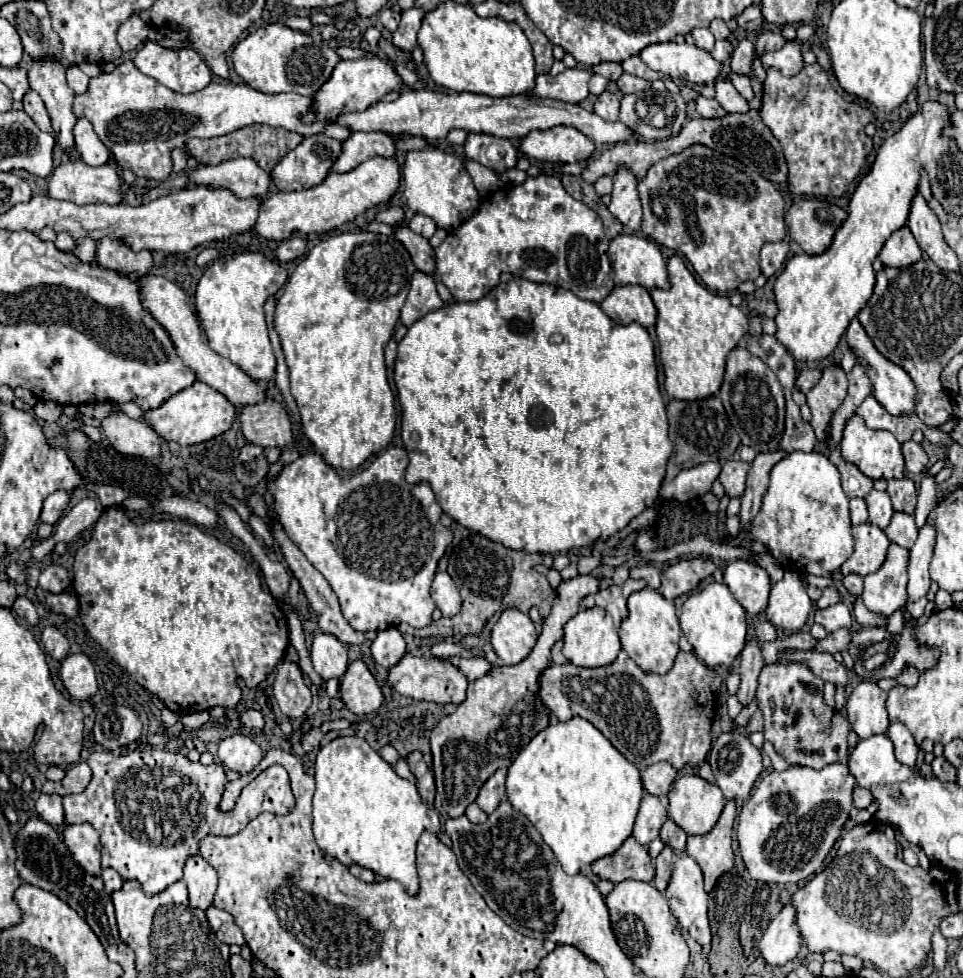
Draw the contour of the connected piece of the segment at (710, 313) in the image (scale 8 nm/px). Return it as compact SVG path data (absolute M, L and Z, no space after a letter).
M672 255L666 265L670 289L650 289L650 297L658 311L656 337L666 377L664 387L672 399L694 401L710 397L718 393L722 385L726 355L738 345L742 335L748 333L748 317L724 295L716 295L700 285L680 255Z

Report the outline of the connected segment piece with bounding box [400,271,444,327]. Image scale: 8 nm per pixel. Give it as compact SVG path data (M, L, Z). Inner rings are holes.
M414 271L410 293L406 297L406 305L402 307L400 321L408 327L412 325L412 321L418 321L420 317L424 317L424 313L430 313L432 309L440 309L440 305L444 303L436 291L434 277L422 271Z

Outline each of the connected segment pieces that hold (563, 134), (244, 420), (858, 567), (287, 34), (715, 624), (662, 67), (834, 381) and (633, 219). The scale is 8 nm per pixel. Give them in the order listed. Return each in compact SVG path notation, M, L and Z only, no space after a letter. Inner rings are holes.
M552 127L548 131L530 131L518 149L542 163L578 163L590 159L594 141L572 127Z
M266 397L260 403L244 405L240 409L240 423L246 441L260 447L280 447L294 443L292 423L284 405Z
M872 523L852 527L852 535L854 535L854 553L844 561L840 571L842 575L856 573L860 577L866 577L868 573L880 569L890 541L886 533Z
M280 23L260 25L258 29L250 31L248 37L234 45L230 59L242 81L256 91L262 93L294 91L308 97L312 97L316 89L324 85L324 81L332 75L334 65L340 61L336 51L324 45L322 39L314 39L308 33L290 29Z
M708 583L700 591L688 595L680 609L680 627L688 643L694 647L696 657L708 667L732 665L734 659L744 649L746 641L746 611L732 597L730 589L724 583Z
M676 41L648 45L640 51L640 59L650 69L692 85L714 83L722 67L708 51Z
M836 363L822 369L820 381L806 393L808 407L812 411L812 429L816 437L824 437L824 429L828 429L828 417L836 411L836 405L844 401L844 393L848 389L848 375Z
M620 167L614 175L612 203L608 205L610 213L630 231L640 231L642 223L642 205L638 197L638 179L628 169Z

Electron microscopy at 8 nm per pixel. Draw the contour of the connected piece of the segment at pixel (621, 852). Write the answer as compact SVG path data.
M628 837L618 851L612 855L600 857L590 865L592 873L600 879L608 879L612 883L620 883L626 879L636 881L652 881L654 879L654 861L648 851L636 843L634 837Z

